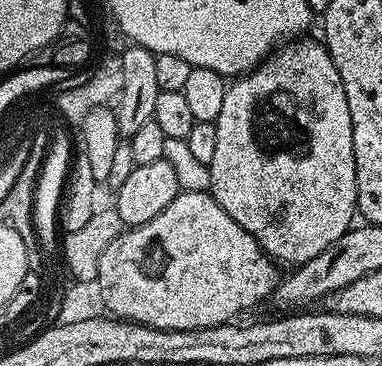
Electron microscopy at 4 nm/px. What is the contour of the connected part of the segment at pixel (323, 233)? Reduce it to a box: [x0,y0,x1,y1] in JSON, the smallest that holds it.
[208,36,358,264]

